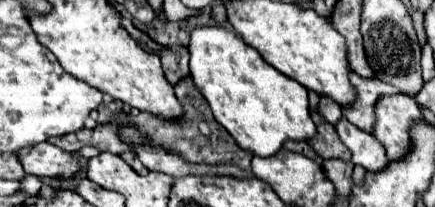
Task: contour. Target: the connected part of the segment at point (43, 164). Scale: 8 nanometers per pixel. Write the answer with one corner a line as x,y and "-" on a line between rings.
48,141
32,145
28,155
20,157
22,167
26,173
38,175
38,177
62,177
72,179
80,173
80,165
74,157
74,153
62,151

